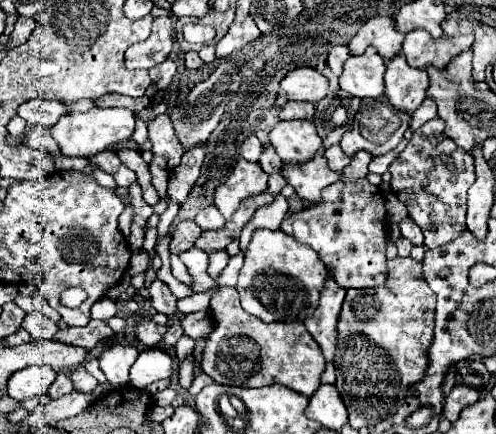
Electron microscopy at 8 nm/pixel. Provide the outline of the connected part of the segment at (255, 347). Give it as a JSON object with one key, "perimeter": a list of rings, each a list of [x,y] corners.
{"perimeter":[[[223,287],[211,297],[211,319],[213,333],[207,339],[201,367],[215,383],[235,385],[235,387],[263,387],[263,385],[285,385],[305,397],[311,397],[321,385],[321,373],[325,371],[325,359],[319,345],[309,335],[303,323],[263,323],[261,319],[249,315],[239,301],[239,293],[233,287]]]}

